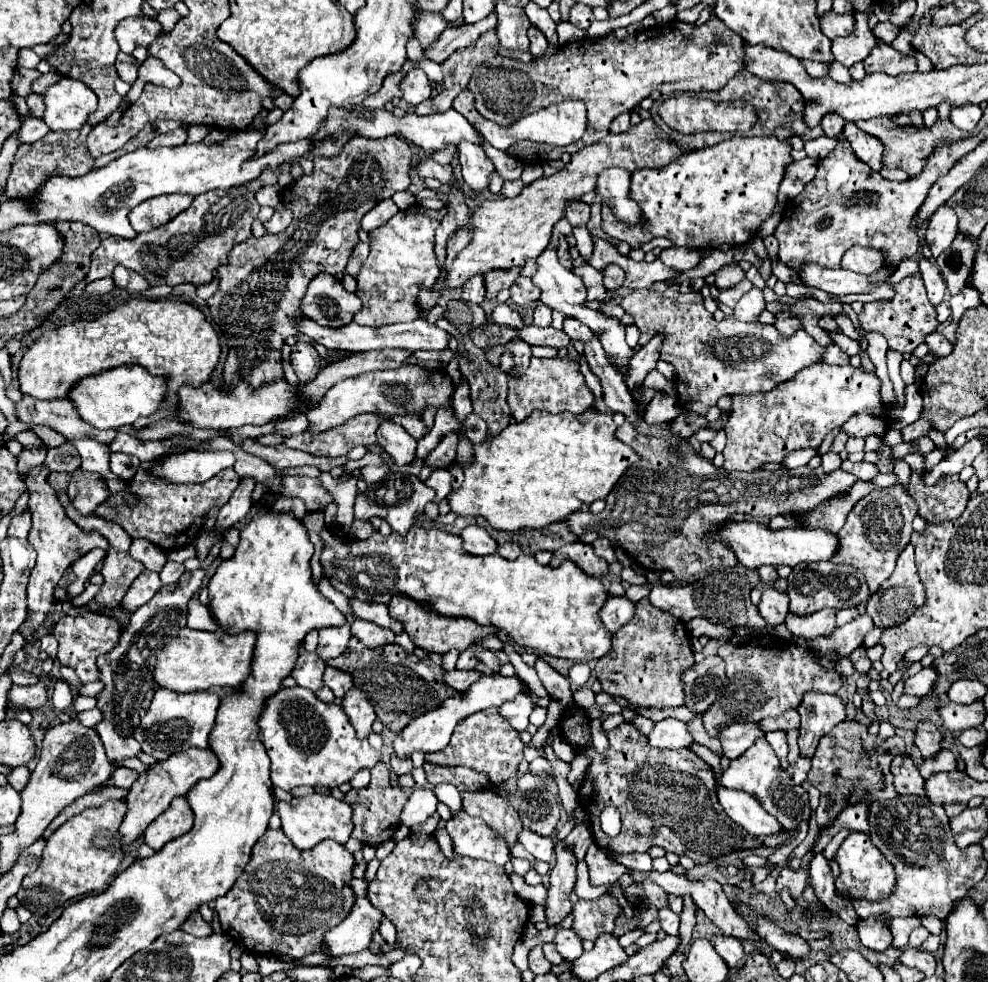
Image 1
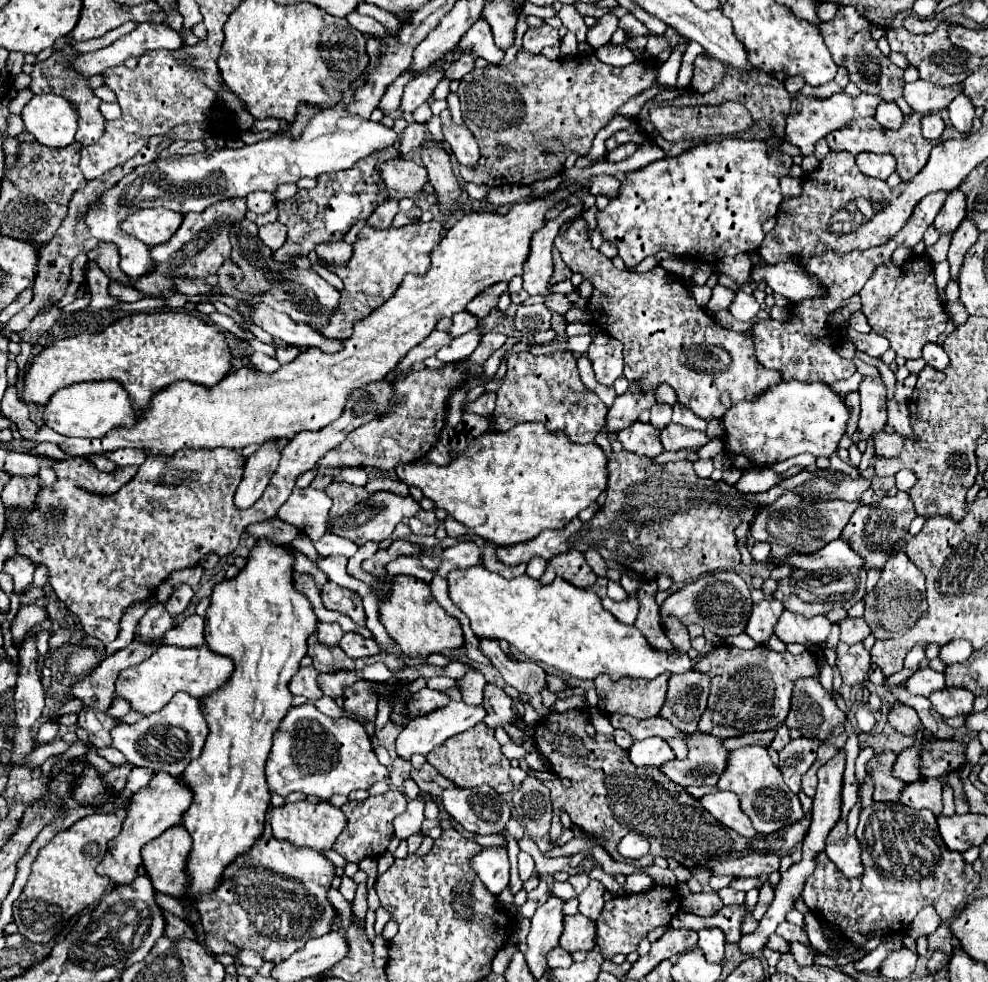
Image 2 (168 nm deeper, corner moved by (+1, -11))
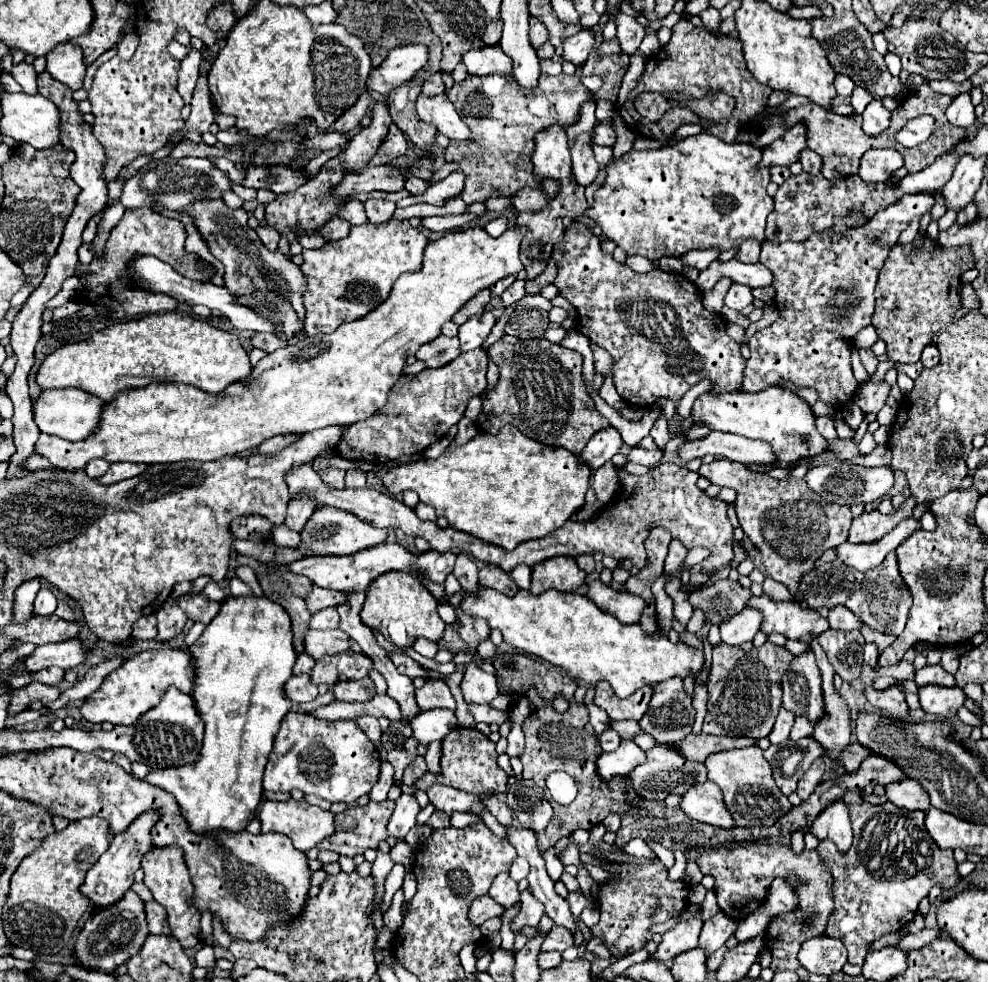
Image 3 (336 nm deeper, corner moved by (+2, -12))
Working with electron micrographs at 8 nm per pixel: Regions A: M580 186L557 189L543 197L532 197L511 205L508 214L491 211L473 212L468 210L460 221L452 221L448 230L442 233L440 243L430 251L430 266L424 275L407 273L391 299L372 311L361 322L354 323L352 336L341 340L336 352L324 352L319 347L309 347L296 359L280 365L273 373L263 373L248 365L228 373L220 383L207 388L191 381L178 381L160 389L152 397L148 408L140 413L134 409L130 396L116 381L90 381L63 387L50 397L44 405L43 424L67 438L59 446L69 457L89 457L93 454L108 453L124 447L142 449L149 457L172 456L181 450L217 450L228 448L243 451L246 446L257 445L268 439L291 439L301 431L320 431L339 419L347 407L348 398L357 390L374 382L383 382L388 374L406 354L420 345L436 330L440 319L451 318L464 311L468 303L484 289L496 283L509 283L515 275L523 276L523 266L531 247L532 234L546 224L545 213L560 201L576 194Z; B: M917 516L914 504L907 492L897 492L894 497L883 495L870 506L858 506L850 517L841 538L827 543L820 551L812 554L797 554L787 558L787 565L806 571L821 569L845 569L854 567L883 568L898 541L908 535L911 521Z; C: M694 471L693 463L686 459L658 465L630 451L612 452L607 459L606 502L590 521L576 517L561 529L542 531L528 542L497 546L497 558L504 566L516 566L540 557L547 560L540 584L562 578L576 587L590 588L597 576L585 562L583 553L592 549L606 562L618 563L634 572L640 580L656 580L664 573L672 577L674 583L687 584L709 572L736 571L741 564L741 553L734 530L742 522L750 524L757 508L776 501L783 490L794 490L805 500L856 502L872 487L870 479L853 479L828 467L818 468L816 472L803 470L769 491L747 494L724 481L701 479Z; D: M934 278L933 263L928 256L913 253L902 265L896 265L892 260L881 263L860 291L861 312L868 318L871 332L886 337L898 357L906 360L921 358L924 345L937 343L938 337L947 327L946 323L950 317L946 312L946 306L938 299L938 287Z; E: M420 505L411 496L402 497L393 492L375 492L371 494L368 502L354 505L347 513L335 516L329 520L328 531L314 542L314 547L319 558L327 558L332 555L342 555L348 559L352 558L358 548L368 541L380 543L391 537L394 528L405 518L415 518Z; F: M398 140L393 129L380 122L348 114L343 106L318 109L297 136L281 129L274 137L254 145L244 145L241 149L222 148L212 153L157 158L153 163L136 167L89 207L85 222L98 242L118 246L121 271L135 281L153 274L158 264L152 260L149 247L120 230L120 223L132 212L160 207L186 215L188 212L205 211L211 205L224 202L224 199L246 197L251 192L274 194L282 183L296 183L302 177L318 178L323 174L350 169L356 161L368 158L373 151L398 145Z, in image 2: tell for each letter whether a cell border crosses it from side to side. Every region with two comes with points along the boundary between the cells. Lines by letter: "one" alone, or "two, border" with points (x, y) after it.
A: two, border (138, 413), (135, 421), (129, 426), (115, 426), (101, 437), (67, 438)
B: two, border (840, 538), (863, 557), (865, 566)
C: two, border (582, 554), (577, 549), (570, 549), (560, 552), (547, 560)
D: one
E: two, border (328, 532), (349, 538), (358, 547)
F: one

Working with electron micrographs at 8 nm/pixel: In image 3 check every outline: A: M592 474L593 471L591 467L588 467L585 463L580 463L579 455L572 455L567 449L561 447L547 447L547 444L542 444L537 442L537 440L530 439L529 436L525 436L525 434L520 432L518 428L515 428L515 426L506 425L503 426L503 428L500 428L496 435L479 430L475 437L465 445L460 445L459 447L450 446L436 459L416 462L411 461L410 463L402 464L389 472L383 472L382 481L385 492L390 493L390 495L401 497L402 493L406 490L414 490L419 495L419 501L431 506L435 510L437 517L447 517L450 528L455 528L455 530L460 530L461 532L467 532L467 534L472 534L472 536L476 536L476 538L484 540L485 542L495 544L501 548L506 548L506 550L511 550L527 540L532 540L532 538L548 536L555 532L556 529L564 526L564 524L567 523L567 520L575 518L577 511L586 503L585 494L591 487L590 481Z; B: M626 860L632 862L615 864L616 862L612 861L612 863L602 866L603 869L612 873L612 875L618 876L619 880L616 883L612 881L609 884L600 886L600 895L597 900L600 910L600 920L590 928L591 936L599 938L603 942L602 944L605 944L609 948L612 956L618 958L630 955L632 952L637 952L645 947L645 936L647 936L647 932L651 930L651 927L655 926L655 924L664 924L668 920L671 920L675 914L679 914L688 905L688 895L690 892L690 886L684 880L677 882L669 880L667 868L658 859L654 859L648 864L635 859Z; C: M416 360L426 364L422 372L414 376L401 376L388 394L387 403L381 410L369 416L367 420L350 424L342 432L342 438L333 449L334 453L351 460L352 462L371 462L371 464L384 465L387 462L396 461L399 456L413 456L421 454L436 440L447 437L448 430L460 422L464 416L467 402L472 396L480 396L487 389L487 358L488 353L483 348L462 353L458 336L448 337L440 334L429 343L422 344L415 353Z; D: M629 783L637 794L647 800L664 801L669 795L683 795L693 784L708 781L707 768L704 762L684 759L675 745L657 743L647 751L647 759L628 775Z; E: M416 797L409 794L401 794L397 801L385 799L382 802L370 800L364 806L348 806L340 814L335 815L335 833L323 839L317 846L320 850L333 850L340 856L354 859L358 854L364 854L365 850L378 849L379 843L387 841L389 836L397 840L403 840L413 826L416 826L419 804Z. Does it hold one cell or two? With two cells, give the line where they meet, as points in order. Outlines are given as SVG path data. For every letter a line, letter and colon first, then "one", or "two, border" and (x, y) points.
A: one
B: one
C: two, border (462, 353), (442, 366), (427, 368)
D: one
E: two, border (395, 801), (394, 808), (386, 824), (386, 830), (390, 835)

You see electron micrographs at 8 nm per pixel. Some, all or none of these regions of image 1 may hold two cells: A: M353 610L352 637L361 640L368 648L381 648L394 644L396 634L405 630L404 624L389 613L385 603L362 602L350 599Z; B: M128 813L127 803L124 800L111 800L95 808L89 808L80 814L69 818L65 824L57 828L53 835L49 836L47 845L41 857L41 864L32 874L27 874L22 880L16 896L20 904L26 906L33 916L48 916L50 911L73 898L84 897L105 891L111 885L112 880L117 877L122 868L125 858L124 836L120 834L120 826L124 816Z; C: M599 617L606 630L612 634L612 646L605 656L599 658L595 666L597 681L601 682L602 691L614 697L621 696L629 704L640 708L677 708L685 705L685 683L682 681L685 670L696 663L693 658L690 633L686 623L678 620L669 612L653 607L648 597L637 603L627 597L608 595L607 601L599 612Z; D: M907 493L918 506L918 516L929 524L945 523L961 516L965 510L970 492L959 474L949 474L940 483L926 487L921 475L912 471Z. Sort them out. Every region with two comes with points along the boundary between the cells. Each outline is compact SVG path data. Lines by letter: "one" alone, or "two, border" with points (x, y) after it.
A: two, border (353, 618), (361, 617), (365, 620), (373, 621), (382, 627), (388, 627), (395, 634)
B: one
C: two, border (635, 603), (632, 617), (612, 635)
D: one

